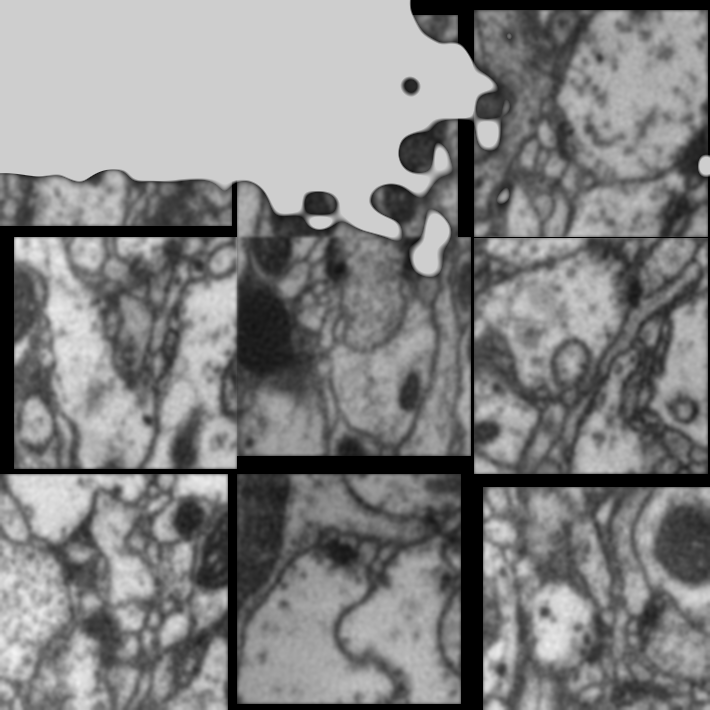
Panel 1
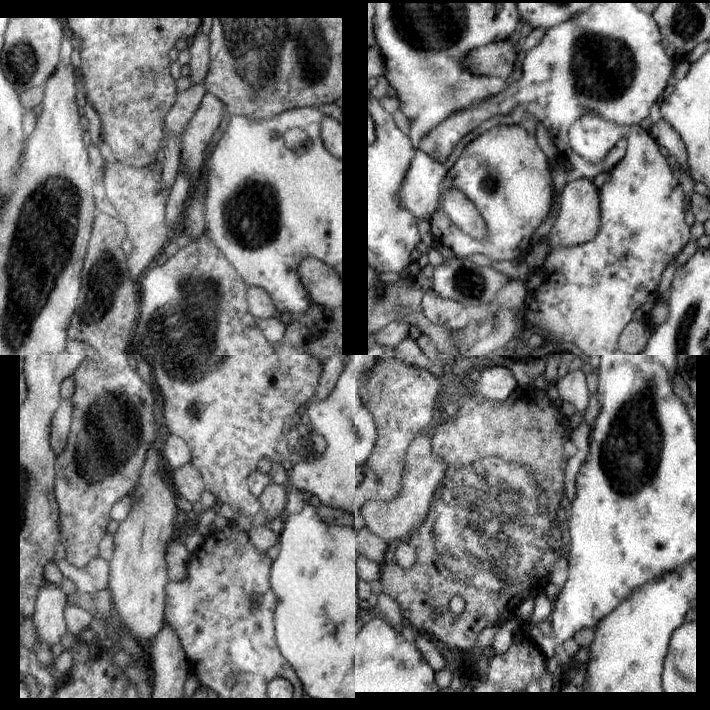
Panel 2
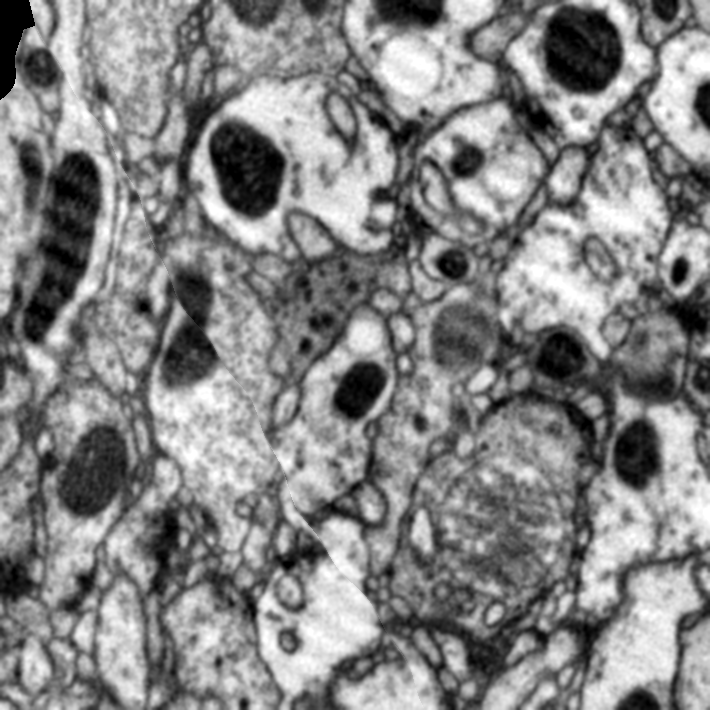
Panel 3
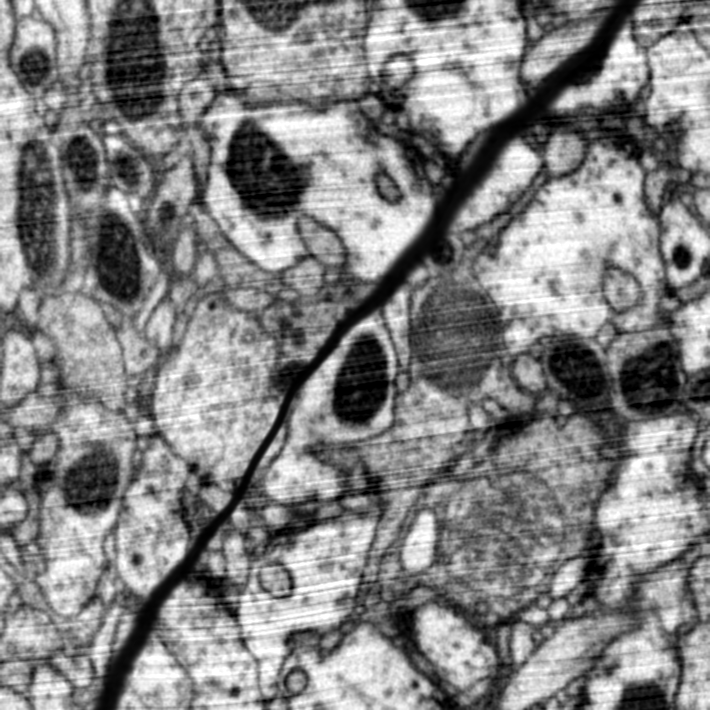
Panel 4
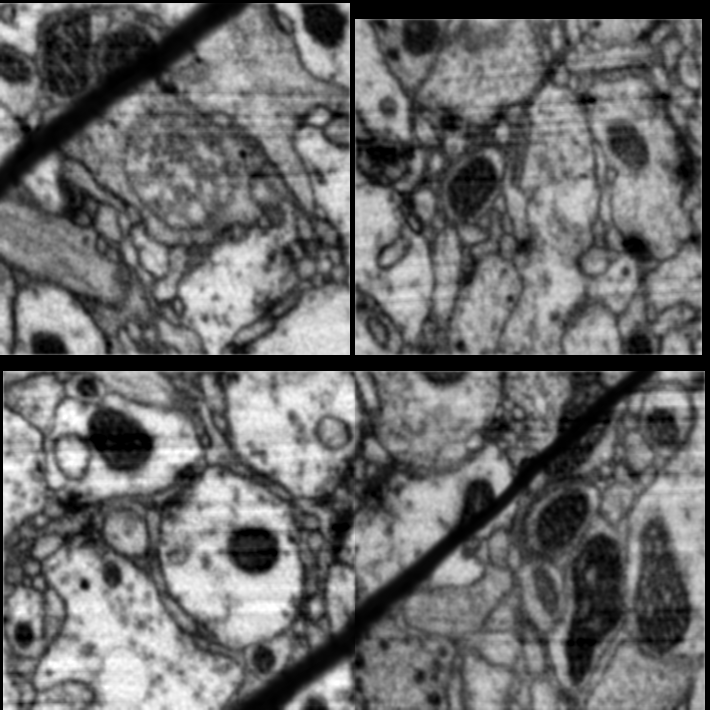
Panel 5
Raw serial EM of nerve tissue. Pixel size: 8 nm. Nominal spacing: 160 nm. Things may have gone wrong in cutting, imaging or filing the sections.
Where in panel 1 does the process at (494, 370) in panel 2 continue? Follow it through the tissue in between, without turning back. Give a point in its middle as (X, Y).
(36, 421)

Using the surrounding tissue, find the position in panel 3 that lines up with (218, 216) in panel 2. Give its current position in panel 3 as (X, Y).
(223, 184)

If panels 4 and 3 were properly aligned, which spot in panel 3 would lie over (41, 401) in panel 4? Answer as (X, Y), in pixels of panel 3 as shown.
(37, 406)

